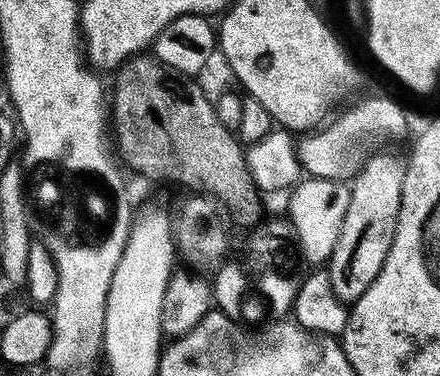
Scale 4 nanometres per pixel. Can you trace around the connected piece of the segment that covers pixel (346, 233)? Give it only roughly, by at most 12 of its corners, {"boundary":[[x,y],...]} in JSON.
{"boundary":[[375,152],[351,181],[326,261],[353,305],[390,254],[405,157]]}

